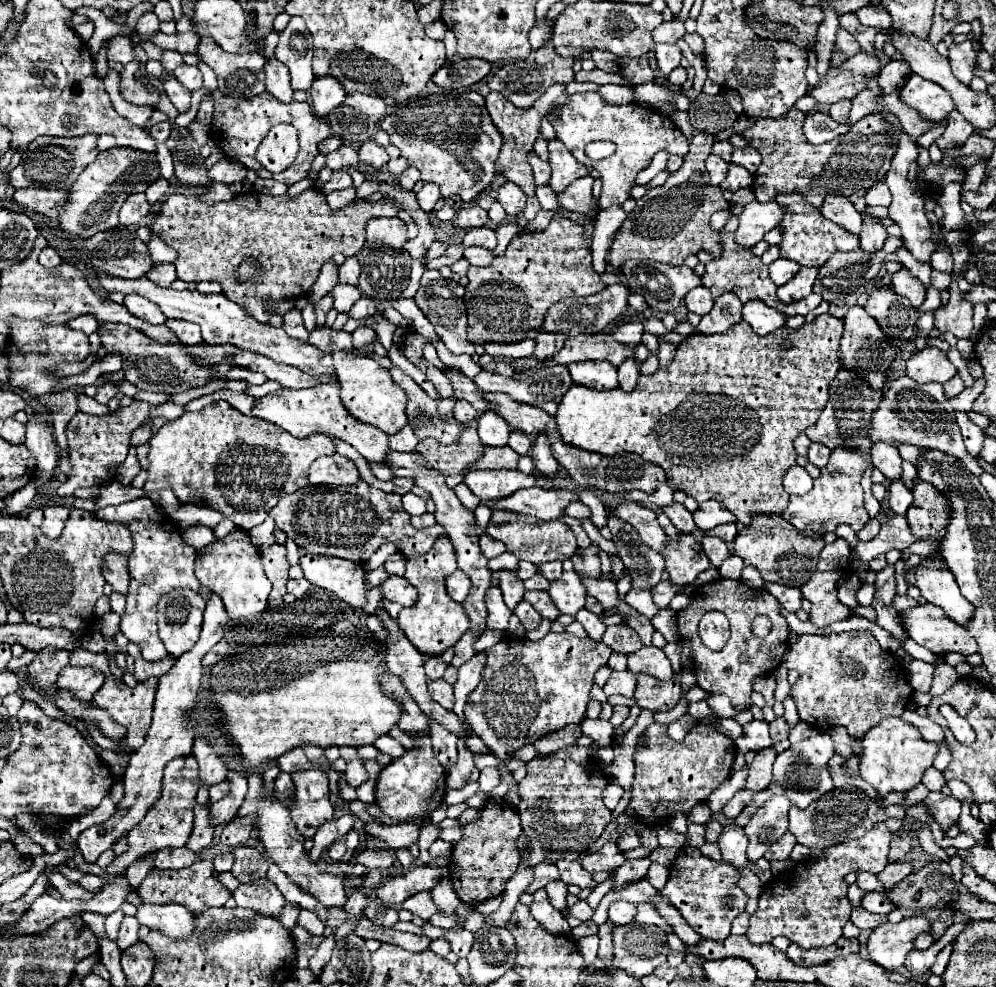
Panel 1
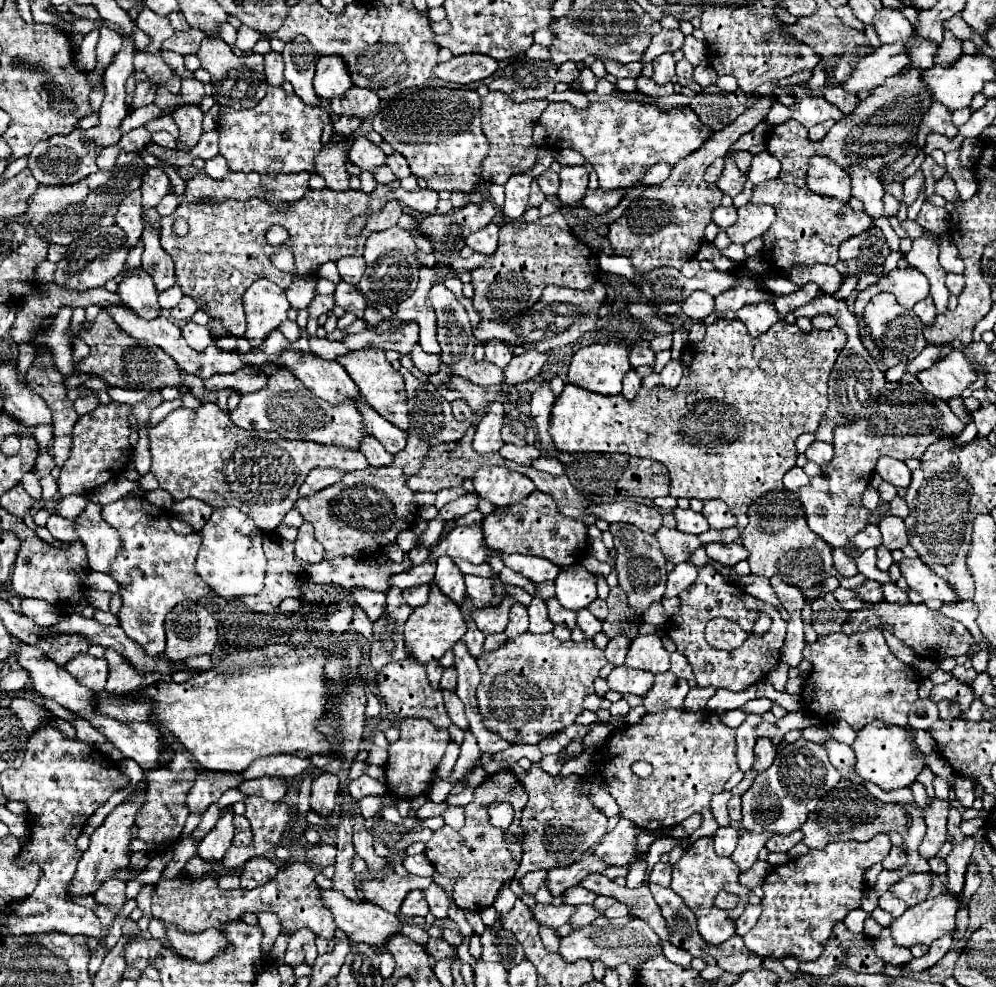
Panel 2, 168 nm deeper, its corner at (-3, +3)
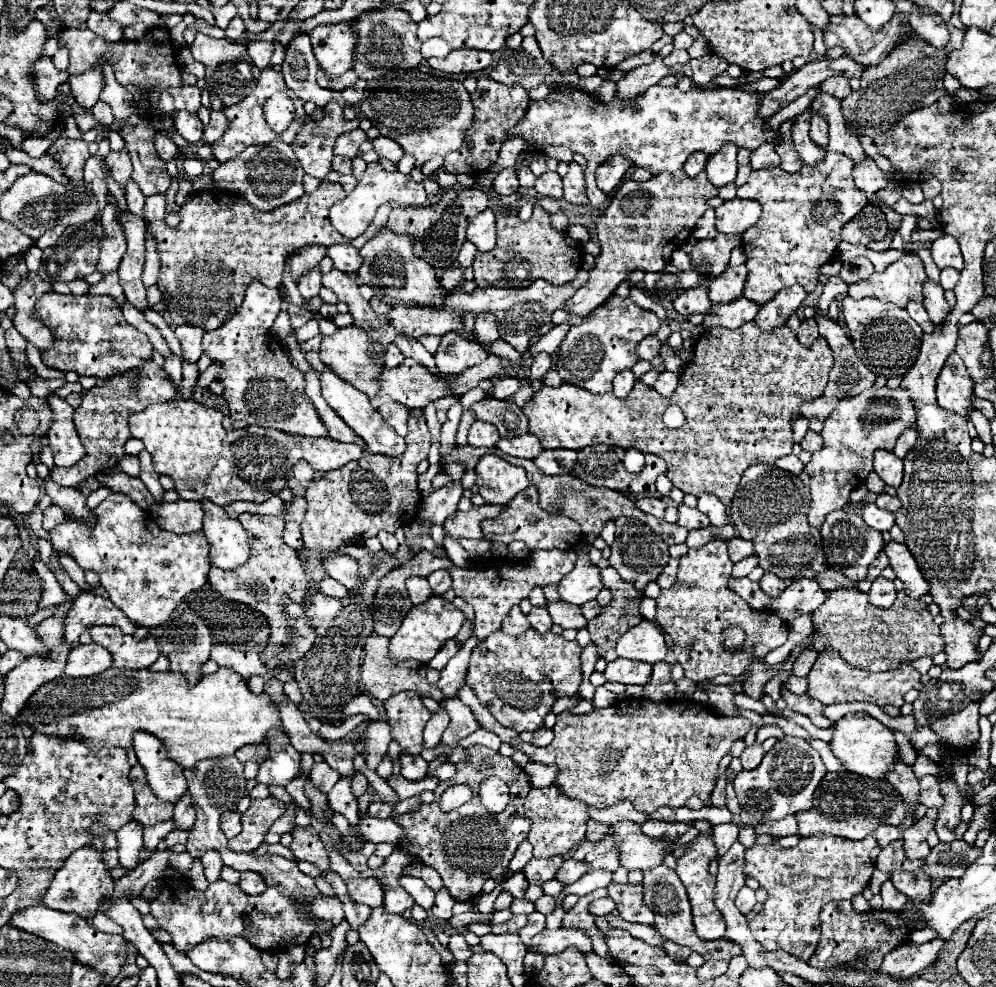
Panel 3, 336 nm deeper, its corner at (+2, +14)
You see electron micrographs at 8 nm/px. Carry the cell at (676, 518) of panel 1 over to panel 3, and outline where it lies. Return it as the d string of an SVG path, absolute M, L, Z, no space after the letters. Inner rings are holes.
M682 503L682 505L678 507L678 511L680 511L678 525L686 527L688 531L692 531L692 529L702 529L702 527L708 527L708 525L710 525L710 519L708 519L704 513L700 513L698 509L690 509L688 505Z

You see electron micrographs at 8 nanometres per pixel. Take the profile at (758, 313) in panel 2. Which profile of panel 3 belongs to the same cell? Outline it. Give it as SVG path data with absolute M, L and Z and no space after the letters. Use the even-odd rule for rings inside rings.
M740 297L740 301L734 301L732 305L716 305L714 311L704 317L704 327L714 329L714 327L728 327L728 329L738 329L744 323L752 321L758 313L758 305L752 305L746 297Z

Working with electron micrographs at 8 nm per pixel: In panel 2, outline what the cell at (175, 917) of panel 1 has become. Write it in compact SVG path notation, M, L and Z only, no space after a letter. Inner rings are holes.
M165 924L165 932L171 946L181 956L189 956L201 962L211 960L213 956L217 956L217 952L221 952L221 948L229 946L225 936L221 936L217 928L209 928L203 932L185 932L185 930L179 930L177 924Z

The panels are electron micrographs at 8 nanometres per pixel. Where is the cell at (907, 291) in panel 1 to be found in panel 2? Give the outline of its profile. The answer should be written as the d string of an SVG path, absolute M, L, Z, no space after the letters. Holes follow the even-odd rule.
M927 296L925 300L919 300L919 302L913 306L913 312L921 318L923 324L931 324L931 322L933 322L933 316L937 314L937 312L935 312L935 304L933 304L933 298Z

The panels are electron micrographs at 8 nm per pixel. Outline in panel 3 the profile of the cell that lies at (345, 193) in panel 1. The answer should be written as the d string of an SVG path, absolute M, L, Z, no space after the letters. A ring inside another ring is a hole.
M330 101L326 107L314 109L312 115L306 115L304 127L298 131L296 141L292 143L294 153L296 153L296 157L298 157L298 161L300 161L300 165L302 165L302 169L304 169L308 175L312 175L312 177L316 177L316 179L322 181L322 179L326 177L326 173L330 173L330 163L332 163L332 157L334 157L332 145L334 145L336 137L338 137L340 133L344 133L344 131L356 129L358 123L360 123L358 117L352 119L352 121L344 119L342 107L340 107L336 101Z

